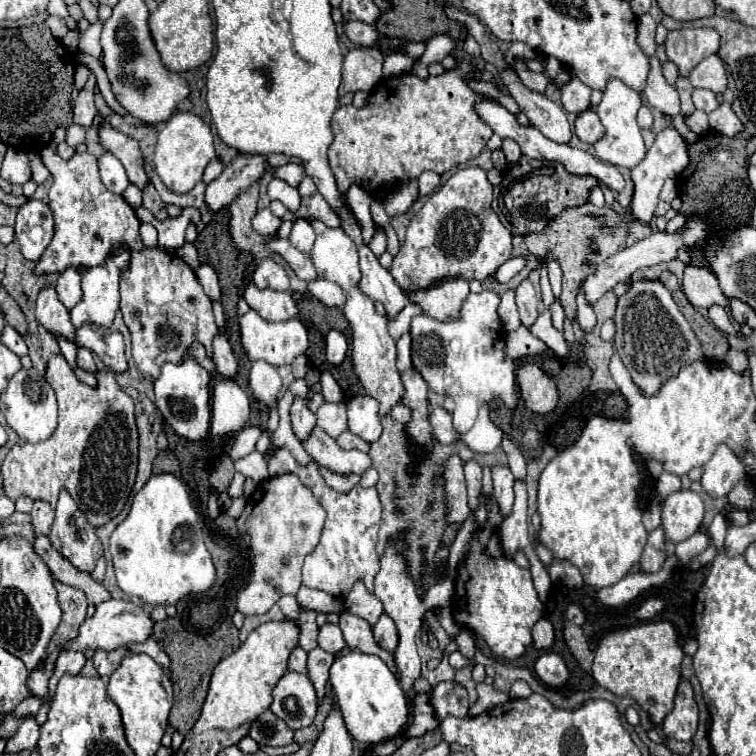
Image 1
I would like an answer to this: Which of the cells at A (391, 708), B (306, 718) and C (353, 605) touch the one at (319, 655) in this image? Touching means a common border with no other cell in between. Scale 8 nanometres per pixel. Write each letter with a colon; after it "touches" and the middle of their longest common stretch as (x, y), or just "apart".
A: touches (330, 669)
B: touches (313, 687)
C: apart

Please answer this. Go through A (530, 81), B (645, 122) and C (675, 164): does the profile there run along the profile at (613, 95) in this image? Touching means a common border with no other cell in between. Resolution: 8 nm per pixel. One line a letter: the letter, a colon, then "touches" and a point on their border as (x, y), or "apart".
A: apart
B: touches (636, 117)
C: touches (641, 160)

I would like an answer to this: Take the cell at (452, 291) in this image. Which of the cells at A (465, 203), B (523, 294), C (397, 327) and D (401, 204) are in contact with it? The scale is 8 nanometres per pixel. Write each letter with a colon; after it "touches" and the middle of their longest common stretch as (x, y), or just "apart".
A: touches (440, 282)
B: apart
C: touches (418, 304)
D: apart

